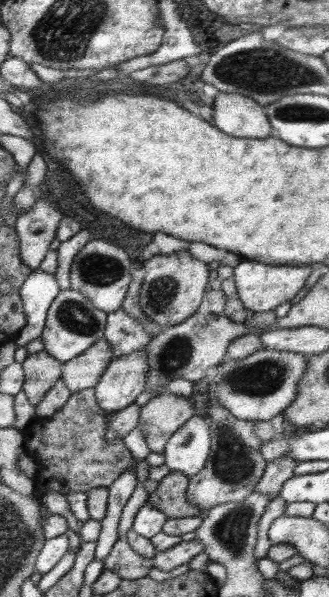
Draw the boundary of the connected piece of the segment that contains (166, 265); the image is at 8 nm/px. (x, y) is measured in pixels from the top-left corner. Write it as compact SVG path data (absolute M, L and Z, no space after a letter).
M178 250L174 254L158 254L142 266L145 268L144 281L140 290L140 308L154 322L154 325L174 326L190 318L208 291L209 266L194 259L188 250Z

